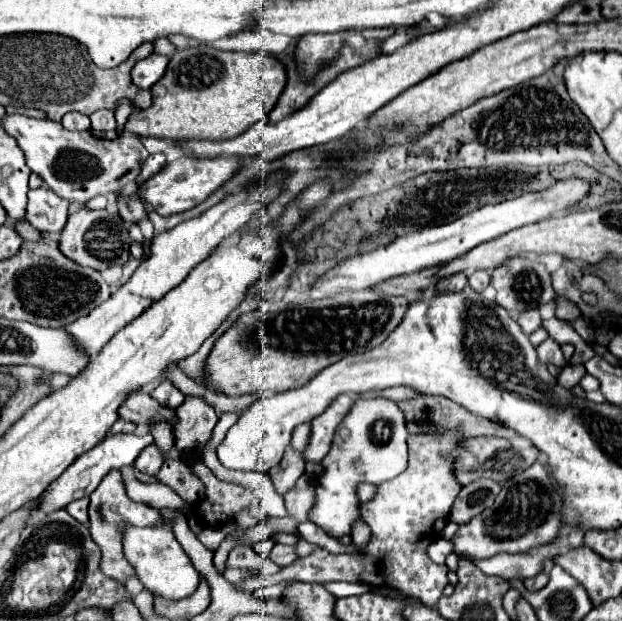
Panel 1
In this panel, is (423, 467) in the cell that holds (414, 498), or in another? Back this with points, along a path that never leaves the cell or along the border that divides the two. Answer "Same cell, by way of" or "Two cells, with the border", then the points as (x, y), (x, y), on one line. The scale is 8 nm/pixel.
Same cell, by way of (417, 483)

